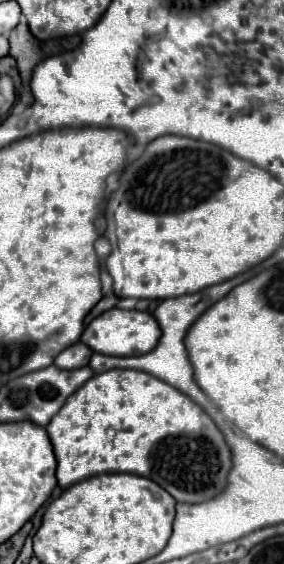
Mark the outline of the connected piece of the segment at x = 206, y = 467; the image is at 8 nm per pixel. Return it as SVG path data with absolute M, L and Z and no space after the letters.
M109 369L93 375L65 401L45 429L57 457L57 481L63 489L99 473L135 473L159 483L175 501L201 503L221 493L231 469L229 447L211 417L185 393L133 369Z

